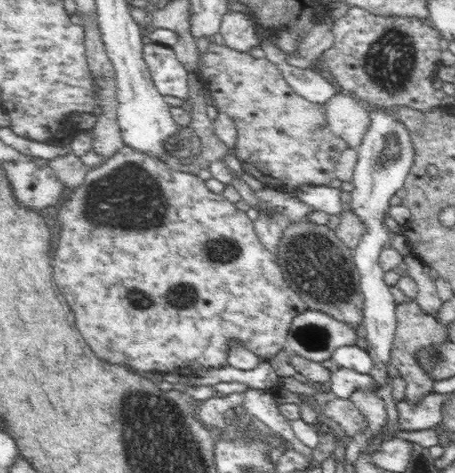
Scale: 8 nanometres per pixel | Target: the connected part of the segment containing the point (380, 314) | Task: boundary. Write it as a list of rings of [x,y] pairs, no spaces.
[[[395,110],[369,111],[371,124],[365,132],[364,139],[356,148],[357,164],[353,170],[351,182],[354,189],[350,192],[351,211],[366,224],[366,234],[359,241],[359,245],[353,251],[353,262],[359,274],[359,287],[363,302],[363,322],[367,331],[366,351],[373,361],[373,368],[369,376],[380,386],[386,386],[388,368],[390,363],[390,352],[393,346],[395,334],[396,303],[383,277],[383,268],[379,263],[380,253],[391,241],[392,234],[388,233],[388,228],[384,228],[385,214],[389,212],[389,200],[395,192],[401,188],[408,175],[409,167],[414,165],[414,148],[412,139],[409,138],[408,129],[397,119]]]

